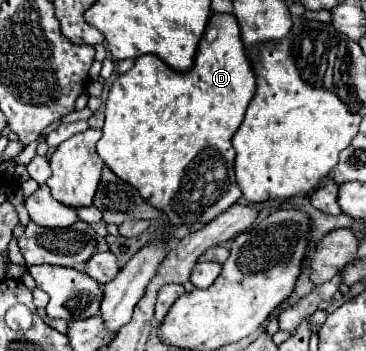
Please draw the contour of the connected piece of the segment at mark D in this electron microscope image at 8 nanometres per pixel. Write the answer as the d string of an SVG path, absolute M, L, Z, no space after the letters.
M224 17L226 21L218 21L218 37L212 43L206 39L200 41L190 71L180 73L162 63L156 55L142 55L128 73L116 77L106 101L106 123L96 143L98 155L120 179L136 187L140 195L148 195L148 201L160 207L174 227L196 221L208 223L240 197L232 171L234 149L230 139L240 127L246 107L256 93L256 75L242 45L236 17Z

